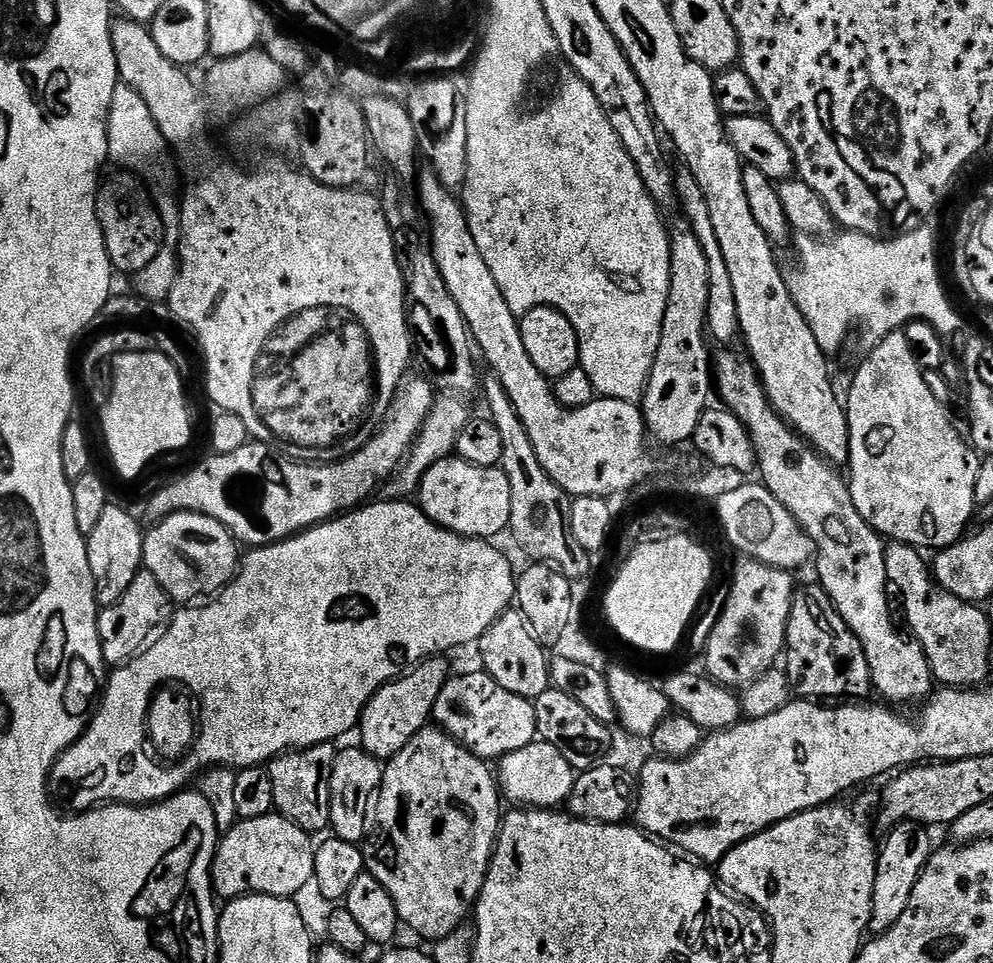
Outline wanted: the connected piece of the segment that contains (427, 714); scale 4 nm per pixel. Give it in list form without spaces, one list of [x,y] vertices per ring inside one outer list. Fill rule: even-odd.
[[[440,654],[427,657],[407,674],[397,676],[372,695],[360,713],[358,725],[359,743],[364,751],[381,762],[387,762],[398,755],[402,746],[406,746],[406,742],[410,742],[410,738],[414,738],[414,734],[421,732],[433,719],[432,711],[438,702],[438,694],[442,694],[442,686],[450,678],[448,664],[444,660],[447,659]]]

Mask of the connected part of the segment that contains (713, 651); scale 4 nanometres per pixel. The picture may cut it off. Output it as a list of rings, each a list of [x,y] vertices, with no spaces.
[[[751,558],[743,561],[745,564],[740,564],[736,568],[736,573],[732,576],[732,585],[728,588],[728,597],[724,600],[724,609],[720,612],[720,617],[716,620],[716,625],[712,628],[712,633],[708,636],[708,649],[704,652],[704,664],[707,675],[715,680],[717,684],[724,685],[729,690],[743,690],[752,684],[761,676],[766,674],[777,663],[776,659],[781,659],[782,653],[786,648],[786,641],[788,639],[788,619],[790,618],[790,610],[792,609],[792,598],[794,595],[794,583],[792,584],[793,573],[786,568],[775,568],[769,564],[759,564],[757,560]]]

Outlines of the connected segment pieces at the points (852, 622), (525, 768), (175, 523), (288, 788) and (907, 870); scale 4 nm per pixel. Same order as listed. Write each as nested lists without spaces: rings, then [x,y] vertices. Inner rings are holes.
[[[751,359],[720,360],[714,364],[714,388],[724,401],[723,407],[733,412],[748,428],[752,445],[756,451],[759,479],[764,487],[790,510],[790,514],[802,526],[802,530],[810,537],[815,548],[814,569],[820,575],[819,587],[832,600],[832,607],[844,619],[846,626],[862,642],[866,662],[870,666],[872,687],[881,701],[904,704],[914,700],[923,701],[934,690],[934,679],[925,652],[911,634],[900,636],[896,630],[897,617],[892,614],[888,605],[889,582],[886,574],[886,558],[884,557],[885,541],[879,532],[865,522],[862,514],[854,506],[854,498],[848,489],[848,481],[839,476],[837,469],[829,464],[820,453],[815,452],[783,418],[772,409],[768,395],[764,392],[764,384],[760,381],[760,373]]]
[[[537,738],[530,746],[522,746],[522,750],[514,750],[500,757],[498,761],[498,787],[503,799],[512,806],[556,810],[567,801],[568,795],[574,790],[574,782],[578,775],[577,769],[562,758],[562,750],[558,746],[547,744]]]
[[[175,512],[147,529],[143,567],[158,578],[173,601],[196,602],[219,592],[235,576],[238,567],[236,548],[236,537],[222,526],[222,522],[197,512]]]
[[[332,742],[315,744],[313,748],[285,752],[267,765],[274,786],[275,811],[309,834],[317,834],[331,825],[330,778],[337,751],[337,745]]]
[[[900,823],[887,833],[884,844],[879,845],[878,855],[876,857],[876,877],[874,878],[874,902],[872,903],[872,923],[870,925],[873,933],[889,932],[894,926],[894,922],[898,922],[898,918],[902,918],[902,914],[906,914],[906,910],[910,906],[910,894],[914,894],[914,886],[920,877],[920,871],[928,864],[928,859],[932,857],[934,851],[934,843],[932,844],[931,831],[927,827],[917,823]]]

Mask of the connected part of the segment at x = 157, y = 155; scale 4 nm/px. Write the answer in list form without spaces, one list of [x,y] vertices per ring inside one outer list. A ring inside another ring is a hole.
[[[117,83],[114,90],[114,98],[110,102],[110,114],[108,115],[108,160],[111,163],[121,164],[121,169],[131,170],[133,173],[145,172],[152,180],[164,180],[168,176],[168,160],[170,161],[170,149],[164,140],[162,130],[158,130],[158,122],[154,122],[154,114],[150,112],[150,106],[142,102],[142,94],[134,90],[129,84]]]

